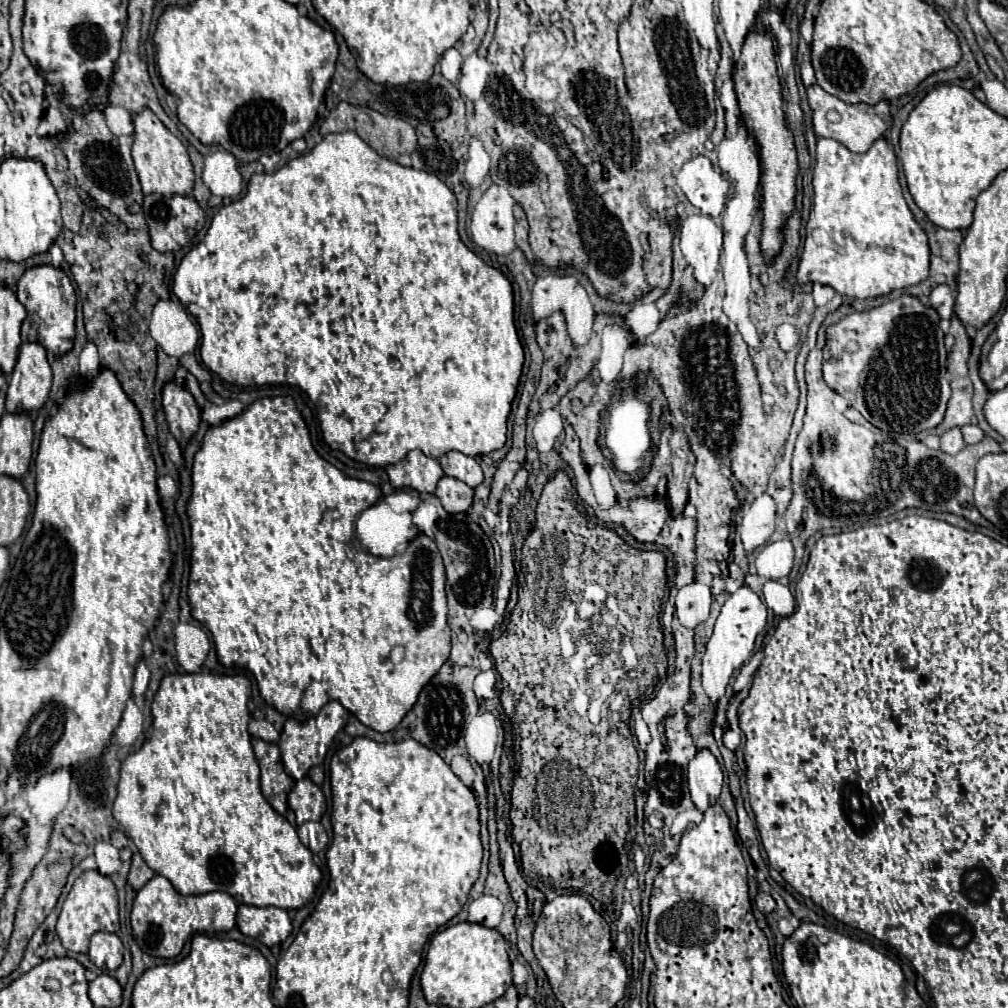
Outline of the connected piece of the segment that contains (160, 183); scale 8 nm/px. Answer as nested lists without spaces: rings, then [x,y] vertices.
[[[144,107],[142,113],[134,117],[134,145],[132,145],[134,165],[142,183],[144,195],[160,193],[160,195],[192,195],[194,187],[194,171],[182,141],[172,135],[164,123]]]

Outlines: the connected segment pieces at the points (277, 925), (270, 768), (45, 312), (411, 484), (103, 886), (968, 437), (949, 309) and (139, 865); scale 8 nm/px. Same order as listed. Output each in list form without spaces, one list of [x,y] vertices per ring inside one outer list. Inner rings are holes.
[[[240,905],[236,913],[236,925],[244,935],[254,937],[268,947],[286,941],[286,937],[292,931],[288,911],[280,907]]]
[[[252,739],[252,747],[260,765],[260,781],[262,781],[262,795],[266,801],[284,815],[288,809],[286,797],[294,787],[294,779],[284,771],[280,749],[276,743],[266,743],[262,739]]]
[[[50,265],[32,267],[24,273],[18,283],[18,301],[26,309],[26,321],[22,323],[22,337],[32,343],[44,345],[50,357],[60,357],[68,353],[74,345],[74,311],[76,311],[76,295],[70,279],[62,269],[54,269]]]
[[[410,451],[400,463],[388,465],[386,473],[394,489],[416,489],[420,493],[434,493],[438,479],[444,477],[440,463],[422,451]]]
[[[84,871],[76,883],[72,885],[58,923],[56,923],[56,933],[62,941],[62,945],[68,951],[76,951],[76,953],[88,953],[88,943],[90,937],[96,931],[106,931],[106,933],[118,933],[120,931],[120,923],[118,923],[118,893],[114,883],[100,875],[98,871]]]
[[[966,425],[966,427],[962,427],[962,435],[964,435],[964,441],[968,445],[970,443],[978,443],[984,437],[984,433],[982,433],[982,429],[978,425]]]
[[[938,285],[930,291],[930,305],[938,311],[942,319],[950,319],[954,313],[954,297],[952,297],[952,287],[948,285]]]
[[[134,851],[134,855],[132,855],[132,867],[130,867],[130,873],[128,873],[128,883],[134,889],[140,889],[152,877],[154,877],[154,871],[144,863],[144,859],[140,857],[140,853]]]

